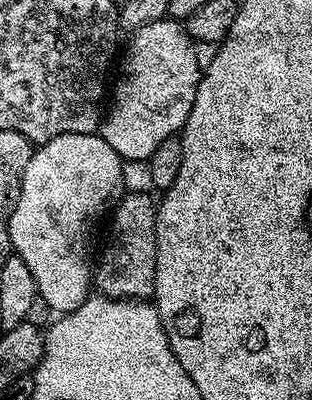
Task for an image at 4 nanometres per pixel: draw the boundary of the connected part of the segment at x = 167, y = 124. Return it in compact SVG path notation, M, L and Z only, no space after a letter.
M164 17L130 36L131 44L123 59L123 79L115 83L115 96L110 96L97 132L122 160L150 159L161 141L182 132L193 109L201 68L197 65L195 43L183 27L180 20Z

